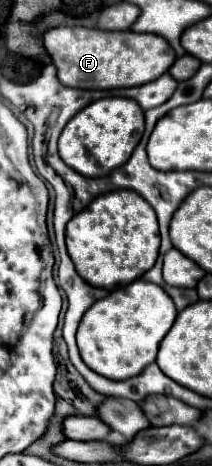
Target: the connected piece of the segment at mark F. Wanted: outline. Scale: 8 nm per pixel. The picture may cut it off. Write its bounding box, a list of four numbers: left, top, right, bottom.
[44,26,176,90]

